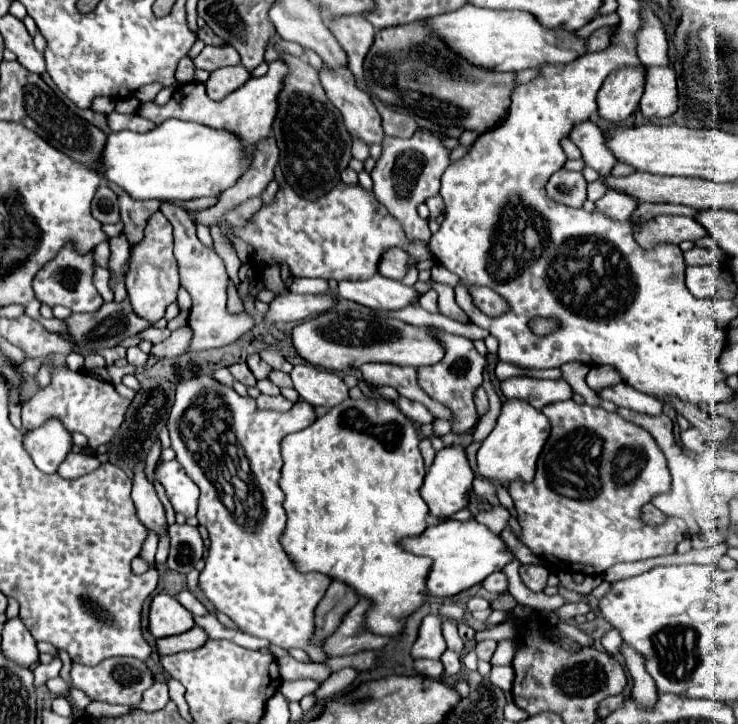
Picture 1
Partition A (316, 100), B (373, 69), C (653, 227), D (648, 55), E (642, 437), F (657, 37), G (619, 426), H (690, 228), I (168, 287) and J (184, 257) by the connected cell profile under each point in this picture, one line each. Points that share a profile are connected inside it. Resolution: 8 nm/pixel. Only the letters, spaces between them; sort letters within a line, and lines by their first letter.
A
B
C H
D F
E G
I
J

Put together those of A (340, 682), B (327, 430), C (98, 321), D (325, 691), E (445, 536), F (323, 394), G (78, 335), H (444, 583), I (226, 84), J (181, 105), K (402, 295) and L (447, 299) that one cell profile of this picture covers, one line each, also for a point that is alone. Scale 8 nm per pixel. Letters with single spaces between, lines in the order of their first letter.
A D
B
C G
E H
F
I
J
K
L

